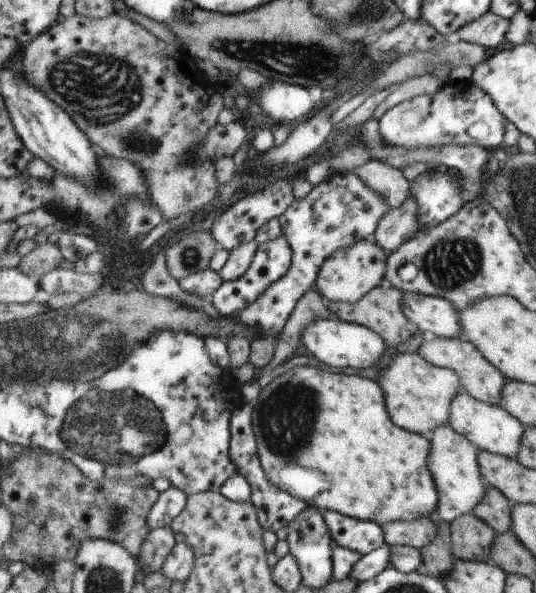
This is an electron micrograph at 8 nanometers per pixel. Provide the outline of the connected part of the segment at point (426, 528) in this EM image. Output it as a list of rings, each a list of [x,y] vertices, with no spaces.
[[[424,517],[422,520],[399,520],[381,525],[387,544],[406,545],[421,549],[437,535],[437,525],[433,518]]]

